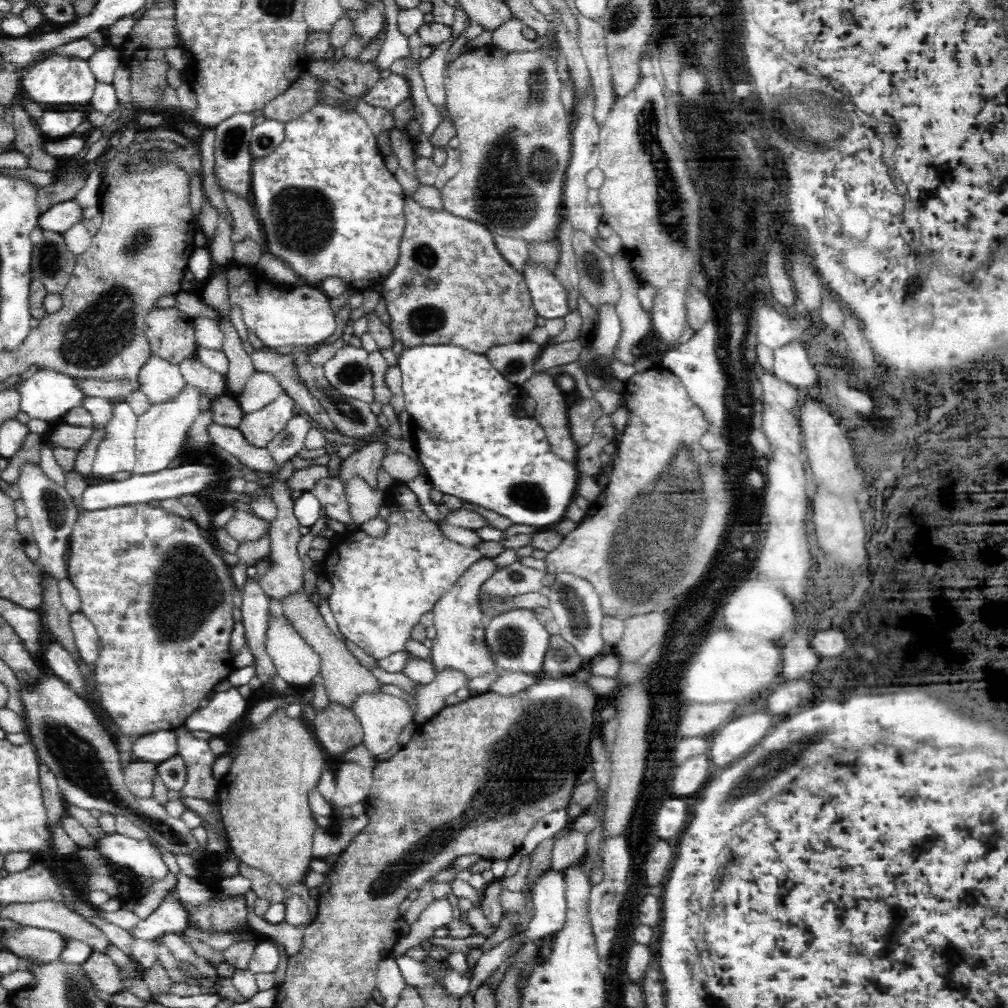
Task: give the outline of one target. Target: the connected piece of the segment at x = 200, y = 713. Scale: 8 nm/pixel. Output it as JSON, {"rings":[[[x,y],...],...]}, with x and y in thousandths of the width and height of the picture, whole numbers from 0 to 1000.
{"rings":[[[230,681],[228,685],[224,687],[216,687],[212,688],[210,694],[204,702],[197,702],[182,716],[182,720],[187,724],[192,726],[192,724],[200,724],[200,726],[208,726],[212,731],[222,728],[222,726],[228,724],[234,717],[238,716],[239,712],[248,704],[246,698],[244,698],[238,687]]]}

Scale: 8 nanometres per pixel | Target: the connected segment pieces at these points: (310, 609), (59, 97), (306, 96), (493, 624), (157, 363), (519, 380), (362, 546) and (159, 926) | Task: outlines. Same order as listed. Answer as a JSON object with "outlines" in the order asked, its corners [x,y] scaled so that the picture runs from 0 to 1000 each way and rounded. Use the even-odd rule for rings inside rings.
{"outlines":[[[[301,585],[285,592],[281,597],[281,611],[288,616],[292,626],[313,646],[317,652],[317,665],[320,671],[320,680],[327,697],[338,699],[343,703],[349,703],[355,690],[359,688],[376,688],[378,678],[371,672],[368,665],[365,665],[353,652],[345,645],[342,638],[337,636],[325,623],[323,617],[309,593]]],[[[54,55],[34,64],[21,77],[21,82],[25,94],[38,106],[54,106],[56,108],[59,105],[71,105],[73,110],[86,110],[90,104],[96,79],[85,59],[68,55]]],[[[301,69],[298,76],[283,92],[263,104],[261,115],[266,119],[276,119],[282,123],[288,121],[289,118],[293,118],[317,102],[314,97],[316,90],[323,95],[335,97],[335,100],[341,100],[341,102],[347,102],[350,99],[350,96],[341,94],[327,83],[318,87],[314,80],[316,79],[310,76],[305,69]]],[[[510,604],[487,613],[481,620],[480,632],[491,660],[499,667],[520,667],[528,670],[538,665],[540,649],[545,643],[546,629],[528,605]]],[[[150,352],[145,362],[139,366],[137,378],[139,387],[150,401],[159,401],[169,395],[175,395],[186,381],[177,362],[154,352]]],[[[525,336],[487,343],[481,352],[504,379],[517,383],[530,369],[530,360],[539,343]]],[[[393,480],[389,484],[389,494],[382,496],[382,501],[387,504],[387,514],[382,516],[384,518],[384,525],[379,531],[366,531],[363,527],[357,526],[334,530],[335,532],[330,534],[328,541],[323,546],[323,553],[318,559],[320,562],[319,570],[324,572],[327,579],[329,579],[329,589],[325,591],[325,599],[333,613],[335,624],[337,624],[337,627],[345,636],[351,637],[352,641],[357,642],[365,651],[371,652],[374,656],[392,647],[401,646],[403,637],[408,633],[409,624],[417,618],[419,611],[430,604],[432,597],[442,589],[443,586],[447,585],[448,580],[465,565],[466,562],[469,562],[479,554],[476,547],[469,542],[457,542],[442,534],[437,523],[432,518],[429,518],[419,506],[418,500],[414,495],[414,490],[405,484],[404,480]]],[[[168,882],[155,904],[129,924],[135,932],[153,933],[167,925],[182,925],[187,919],[187,904],[173,882]]]]}

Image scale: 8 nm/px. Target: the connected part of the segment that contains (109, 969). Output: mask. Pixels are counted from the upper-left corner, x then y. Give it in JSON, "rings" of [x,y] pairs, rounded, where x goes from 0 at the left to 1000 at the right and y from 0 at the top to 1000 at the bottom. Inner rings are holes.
{"rings":[[[92,944],[83,956],[84,965],[92,971],[97,986],[101,991],[109,995],[109,988],[123,983],[123,975],[119,969],[117,957],[100,944]]]}

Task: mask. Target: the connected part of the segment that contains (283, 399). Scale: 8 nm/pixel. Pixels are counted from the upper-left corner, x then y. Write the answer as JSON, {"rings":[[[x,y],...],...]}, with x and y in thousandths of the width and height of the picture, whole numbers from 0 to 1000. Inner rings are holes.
{"rings":[[[278,390],[266,403],[241,412],[236,427],[244,434],[244,439],[256,444],[265,444],[269,439],[272,439],[275,431],[284,425],[285,419],[292,413],[292,399],[293,397],[284,390]]]}

